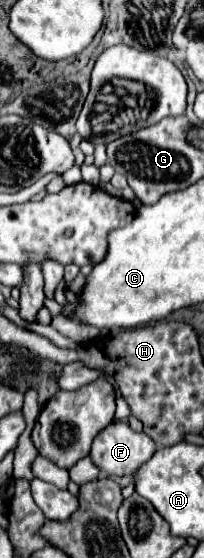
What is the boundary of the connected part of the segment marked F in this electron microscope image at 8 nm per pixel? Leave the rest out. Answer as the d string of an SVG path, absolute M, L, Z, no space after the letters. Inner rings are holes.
M111 422L93 442L91 458L105 476L135 476L137 470L157 452L157 444L145 432L133 432L125 422Z

